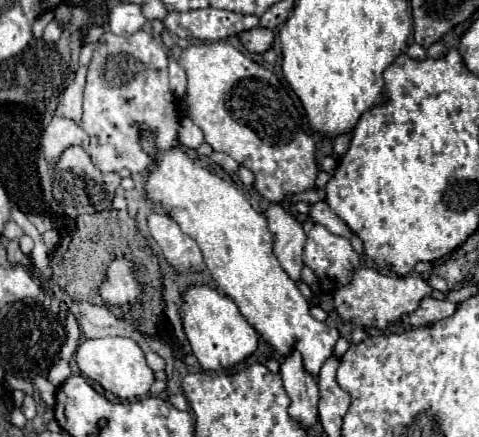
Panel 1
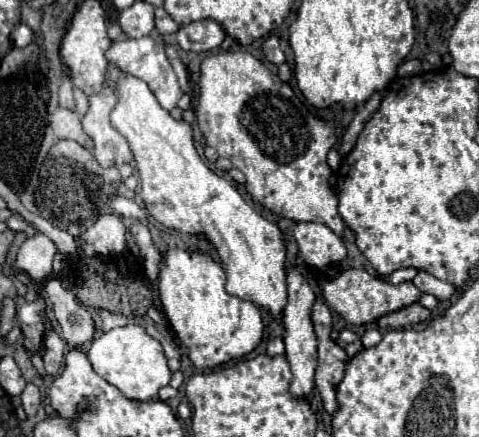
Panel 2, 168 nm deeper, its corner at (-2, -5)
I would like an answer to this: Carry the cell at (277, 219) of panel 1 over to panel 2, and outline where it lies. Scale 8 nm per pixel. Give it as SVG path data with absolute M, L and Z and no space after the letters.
M292 269L286 277L288 285L288 303L284 307L284 343L286 343L286 359L292 369L292 383L290 383L290 393L294 397L310 397L312 387L314 387L314 371L318 363L318 337L314 333L314 323L312 323L312 305L316 301L316 295L310 287L310 283L296 271Z

